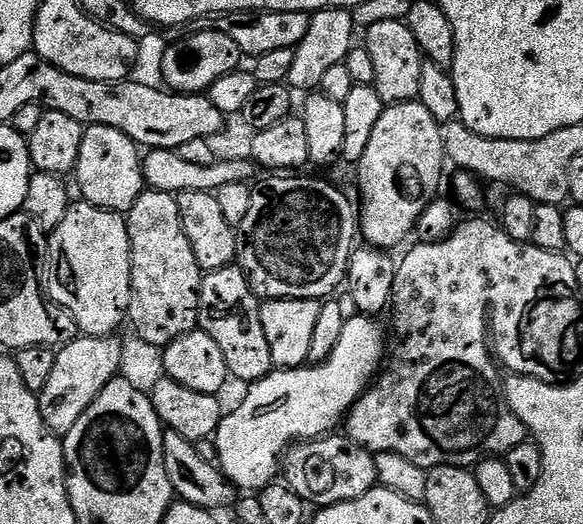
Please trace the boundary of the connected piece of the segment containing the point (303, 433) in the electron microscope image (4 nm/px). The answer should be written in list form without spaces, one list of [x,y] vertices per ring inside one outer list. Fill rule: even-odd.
[[[350,316],[344,324],[344,332],[340,332],[340,344],[332,348],[332,352],[323,362],[299,366],[297,370],[275,368],[267,378],[259,382],[249,383],[246,399],[227,413],[213,435],[212,443],[218,449],[217,465],[227,480],[239,491],[261,492],[261,490],[279,477],[280,463],[290,447],[311,438],[320,438],[339,429],[340,423],[353,408],[354,403],[366,393],[375,381],[384,362],[384,342],[382,346],[382,330],[375,319],[370,316]]]

